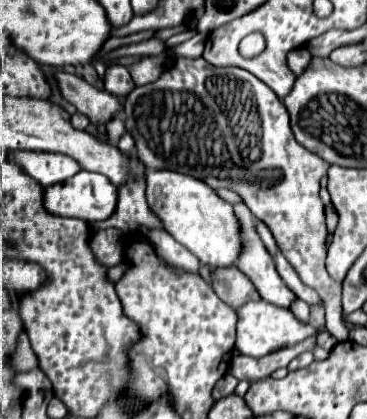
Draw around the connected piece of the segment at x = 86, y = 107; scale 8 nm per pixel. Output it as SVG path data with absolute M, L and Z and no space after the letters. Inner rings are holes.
M56 72L54 82L60 94L64 96L64 100L74 104L78 112L86 114L92 124L98 124L98 122L106 124L120 110L116 96L112 96L106 90L98 90L90 86L86 80L78 78L76 74Z

